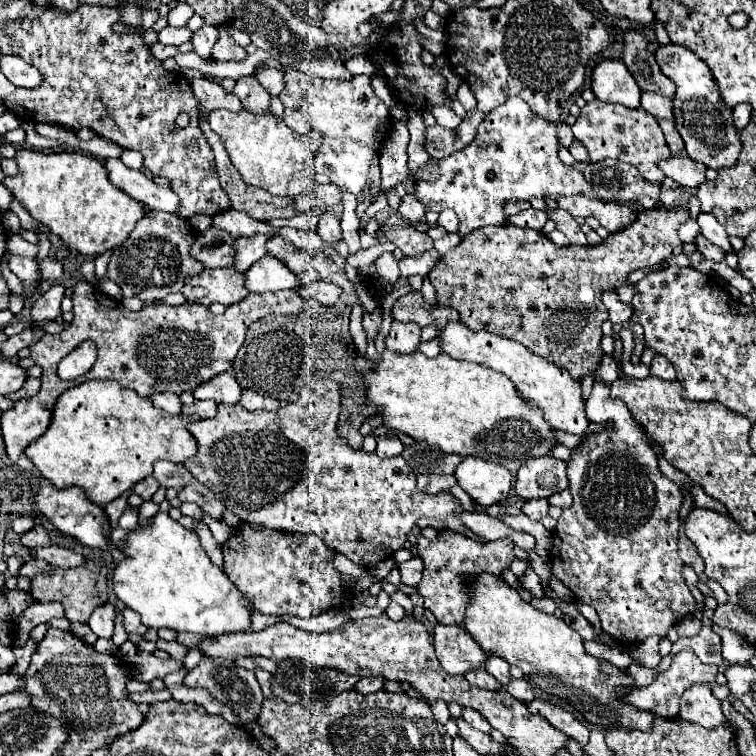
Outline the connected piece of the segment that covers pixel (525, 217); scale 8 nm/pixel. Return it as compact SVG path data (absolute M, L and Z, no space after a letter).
M534 208L522 210L522 214L506 218L508 224L516 224L516 226L522 226L522 228L532 228L532 230L542 230L546 220L548 220L548 216L540 210L534 210Z

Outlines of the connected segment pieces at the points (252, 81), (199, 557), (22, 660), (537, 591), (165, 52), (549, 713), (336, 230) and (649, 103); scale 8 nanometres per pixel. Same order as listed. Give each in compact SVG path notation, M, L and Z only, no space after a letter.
M242 76L236 80L234 94L240 98L244 108L250 108L252 112L266 112L270 108L270 94L260 86L260 82L252 76Z
M158 512L152 518L150 526L134 530L126 540L124 554L128 556L114 570L114 592L124 602L124 606L132 608L140 614L142 624L148 628L168 628L174 632L192 632L198 636L220 636L230 632L250 632L252 630L252 600L246 598L236 584L224 574L222 568L214 566L200 546L196 532L186 530L180 522L172 520L168 514Z
M28 640L22 648L14 648L14 654L16 654L16 666L12 668L14 674L24 674L30 666L30 656L34 654L36 650L36 642L34 640Z
M528 568L528 570L526 570L526 576L524 576L520 582L522 582L522 586L524 586L526 590L530 590L536 598L542 598L542 596L544 596L544 590L542 590L542 586L540 586L540 578L538 578L538 574L534 572L534 568Z
M160 42L152 44L150 50L152 50L154 58L158 58L158 60L166 60L166 58L170 58L170 56L174 56L174 54L178 52L176 46L164 46L164 44L160 44Z
M534 700L534 702L528 704L528 710L532 714L544 716L554 728L558 728L560 732L572 736L578 744L584 746L588 742L588 728L582 722L578 722L570 712L562 710L560 706L550 704L550 702L544 702L544 700Z
M324 212L320 216L320 224L318 224L318 234L324 242L336 242L342 240L342 230L340 230L340 218L332 212Z
M642 92L642 108L652 114L656 120L672 120L674 118L674 108L672 108L672 100L664 98L664 94L660 92Z

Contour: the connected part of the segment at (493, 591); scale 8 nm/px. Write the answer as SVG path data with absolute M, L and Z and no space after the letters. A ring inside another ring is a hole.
M482 574L472 580L470 594L472 600L466 610L464 628L474 636L482 650L520 666L524 678L534 688L568 702L594 726L652 732L656 720L654 712L636 710L636 706L624 702L624 696L634 688L634 678L628 670L586 654L582 636L562 618L538 612L532 604L524 602L512 586L492 574ZM618 688L624 688L624 694L618 694Z

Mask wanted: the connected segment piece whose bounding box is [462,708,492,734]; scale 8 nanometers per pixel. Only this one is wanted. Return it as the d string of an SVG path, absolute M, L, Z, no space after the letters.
M464 708L462 710L462 718L472 726L472 728L476 728L476 730L480 730L480 732L490 732L492 730L492 726L488 724L488 720L480 714L480 712L476 712L476 710L472 710L472 708Z

